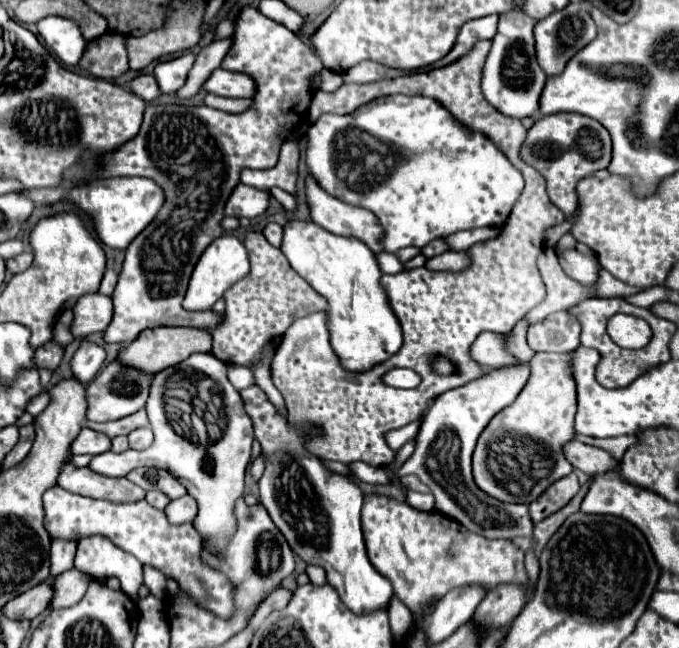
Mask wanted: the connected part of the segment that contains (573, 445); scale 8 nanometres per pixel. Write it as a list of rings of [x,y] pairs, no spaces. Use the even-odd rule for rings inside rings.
[[[570,439],[570,443],[566,443],[564,451],[566,451],[568,461],[580,471],[604,471],[604,469],[616,465],[614,459],[604,449],[584,445],[578,439]]]

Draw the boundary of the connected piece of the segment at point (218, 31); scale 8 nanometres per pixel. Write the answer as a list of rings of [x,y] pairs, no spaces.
[[[222,19],[214,27],[214,39],[228,39],[234,33],[234,23],[228,19]]]

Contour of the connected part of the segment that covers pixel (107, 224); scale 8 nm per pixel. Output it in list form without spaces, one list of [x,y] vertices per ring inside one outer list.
[[[108,177],[74,187],[70,191],[70,199],[94,219],[96,233],[104,245],[112,249],[126,249],[130,239],[134,239],[162,209],[164,191],[148,177]]]

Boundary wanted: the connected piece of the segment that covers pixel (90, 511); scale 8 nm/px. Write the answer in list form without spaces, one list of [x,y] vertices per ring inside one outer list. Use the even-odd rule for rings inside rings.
[[[54,485],[43,495],[44,527],[52,539],[82,539],[86,535],[106,535],[116,547],[134,555],[142,565],[158,569],[168,579],[174,579],[198,607],[210,613],[230,619],[234,615],[232,595],[236,587],[216,569],[206,567],[200,559],[198,533],[190,523],[172,527],[166,521],[164,511],[152,507],[146,499],[134,503],[110,503],[106,499],[90,499],[82,495],[72,495],[62,487]]]

